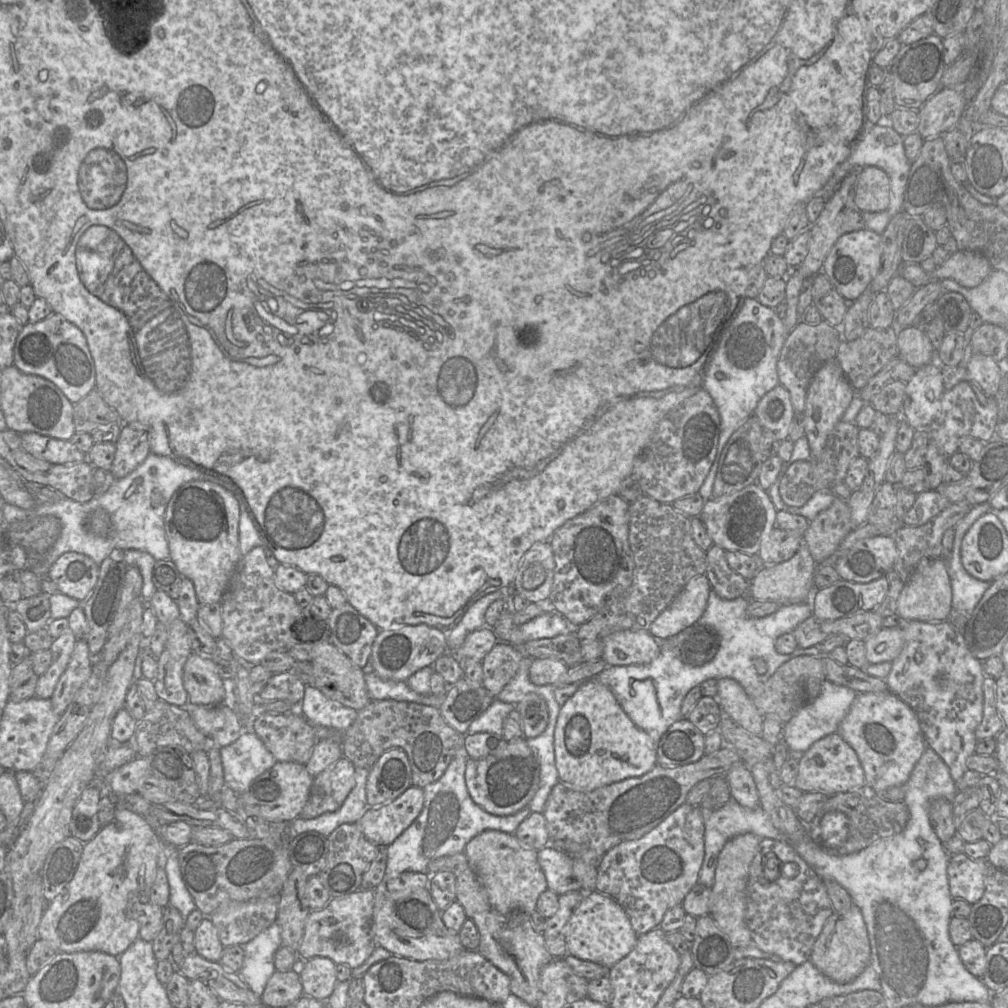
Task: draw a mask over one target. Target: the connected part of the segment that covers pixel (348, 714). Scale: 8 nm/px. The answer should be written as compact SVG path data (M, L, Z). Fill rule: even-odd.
M306 685L298 711L315 727L326 727L340 734L354 722L358 713L329 699L312 685Z

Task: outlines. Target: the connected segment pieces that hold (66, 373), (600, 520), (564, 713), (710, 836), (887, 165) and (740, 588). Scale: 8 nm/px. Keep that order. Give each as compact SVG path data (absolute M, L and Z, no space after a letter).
M52 313L36 323L25 324L14 345L15 365L21 372L41 376L53 382L75 404L96 387L93 358L83 332L62 315Z
M612 494L566 521L550 537L555 568L549 601L553 604L554 611L568 620L576 629L596 615L612 593L623 593L632 583L635 563L628 541L628 508L628 502L618 494Z
M595 678L581 683L560 708L555 732L554 753L560 782L579 791L592 791L649 772L657 764L657 747L647 732L637 727L624 712L612 691Z
M731 798L719 810L709 810L701 807L701 812L705 827L705 856L699 872L698 883L710 889L712 889L714 885L719 854L731 838L746 833L752 833L760 839L773 839L780 842L787 842L785 836L773 825L770 817L761 807L750 809L740 805L735 799Z
M887 122L865 123L850 156L846 159L856 170L865 166L876 166L888 174L890 179L890 204L887 212L891 217L903 210L904 190L912 164L905 155L903 139L904 137L898 134Z
M713 544L706 551L706 572L711 589L726 600L747 596L750 581L730 568L726 559L726 551Z

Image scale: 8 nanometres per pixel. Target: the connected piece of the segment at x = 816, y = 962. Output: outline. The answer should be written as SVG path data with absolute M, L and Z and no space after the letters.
M856 905L845 913L834 913L814 943L809 961L827 978L845 984L858 977L871 962L871 947L861 910Z

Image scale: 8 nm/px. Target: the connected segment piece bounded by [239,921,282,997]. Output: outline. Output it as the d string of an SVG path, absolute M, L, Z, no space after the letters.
M276 921L242 946L244 960L239 975L260 997L276 971L274 957L281 946L281 928Z

